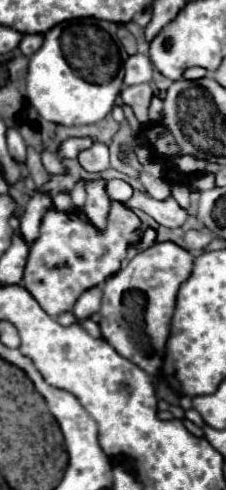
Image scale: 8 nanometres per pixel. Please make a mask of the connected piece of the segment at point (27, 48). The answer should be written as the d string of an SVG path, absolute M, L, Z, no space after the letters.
M25 35L23 41L19 43L19 49L25 57L29 57L39 49L39 43L43 43L43 35Z

